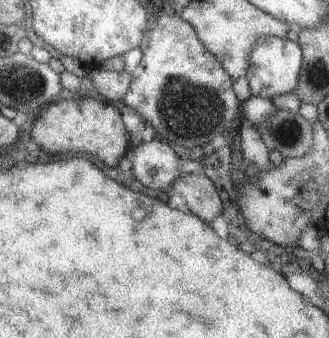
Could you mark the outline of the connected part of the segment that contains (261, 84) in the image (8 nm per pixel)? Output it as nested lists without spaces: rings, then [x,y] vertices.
[[[260,37],[248,53],[248,69],[244,73],[250,93],[269,100],[280,94],[290,93],[296,87],[302,60],[300,47],[296,42],[285,37]]]

